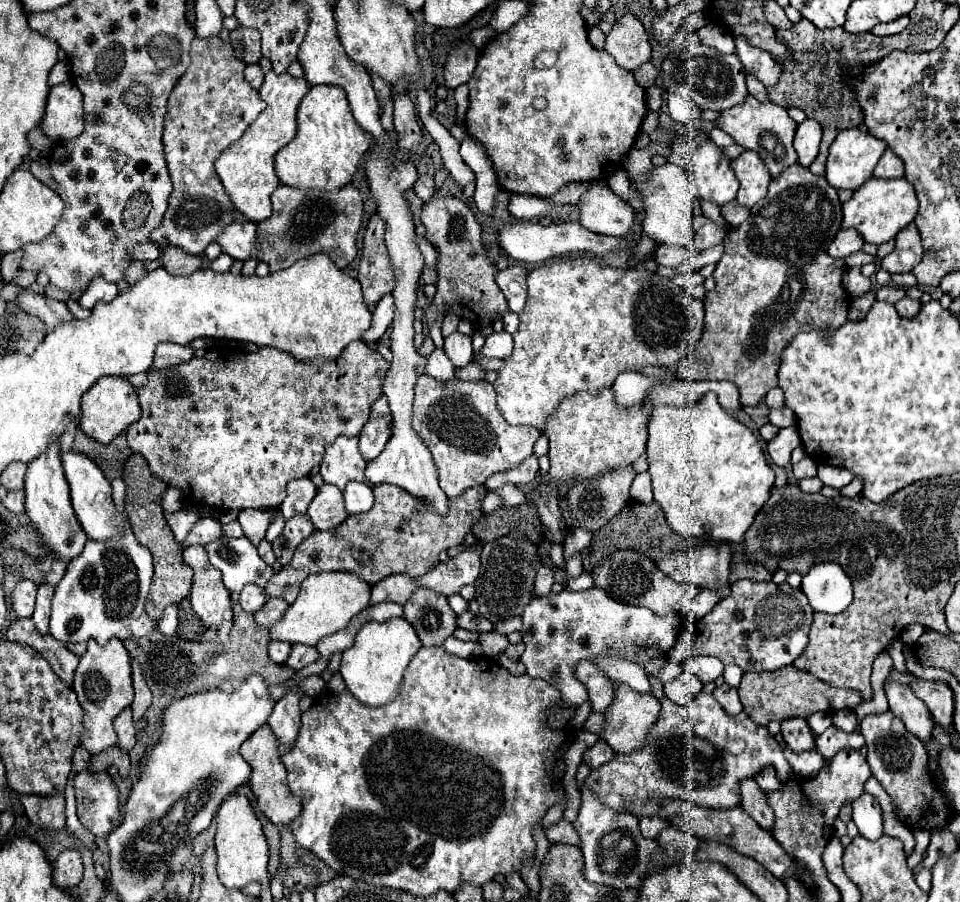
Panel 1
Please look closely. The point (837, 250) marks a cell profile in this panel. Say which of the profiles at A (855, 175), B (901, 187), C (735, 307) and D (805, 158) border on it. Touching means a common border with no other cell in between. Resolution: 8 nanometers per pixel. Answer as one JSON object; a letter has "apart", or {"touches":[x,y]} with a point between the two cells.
{"A":"apart","B":{"touches":[857,231]},"C":{"touches":[828,247]},"D":"apart"}

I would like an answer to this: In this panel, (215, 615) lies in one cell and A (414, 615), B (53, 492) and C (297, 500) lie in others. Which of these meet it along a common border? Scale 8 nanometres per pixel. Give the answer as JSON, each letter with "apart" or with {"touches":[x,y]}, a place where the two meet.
{"A":"apart","B":"apart","C":"apart"}

